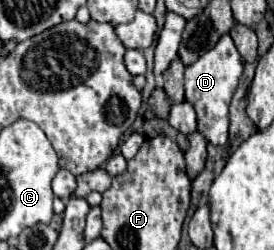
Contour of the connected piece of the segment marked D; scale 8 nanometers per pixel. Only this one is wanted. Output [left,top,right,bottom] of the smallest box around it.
[185,35,243,145]

